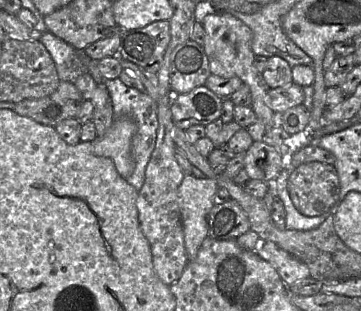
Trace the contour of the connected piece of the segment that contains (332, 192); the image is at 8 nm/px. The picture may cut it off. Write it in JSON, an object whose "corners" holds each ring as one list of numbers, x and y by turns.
{"corners":[[310,162,290,169,288,191,295,208,307,217,329,212,339,201,340,184,334,165]]}

